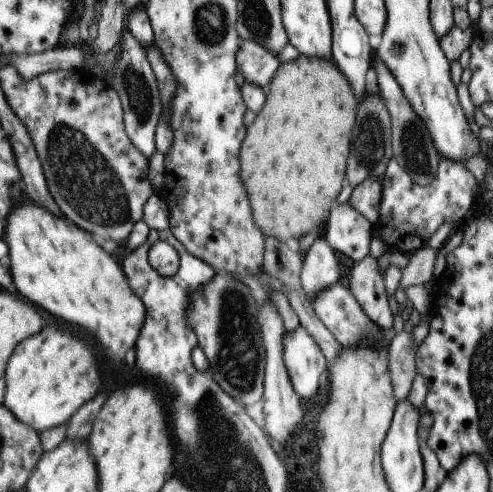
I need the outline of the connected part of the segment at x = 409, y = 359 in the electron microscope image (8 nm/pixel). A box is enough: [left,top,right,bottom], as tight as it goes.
[388,332,416,402]

